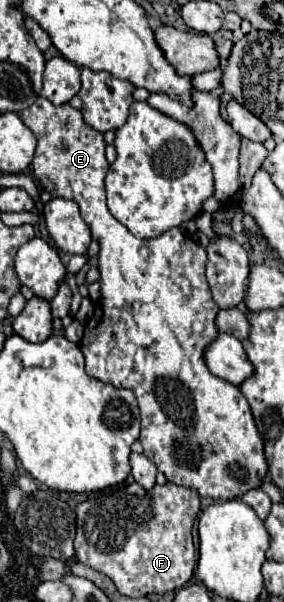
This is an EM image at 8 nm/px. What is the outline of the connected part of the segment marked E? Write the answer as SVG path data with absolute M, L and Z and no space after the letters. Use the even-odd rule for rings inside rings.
M38 97L32 107L20 113L20 119L38 139L32 161L34 179L52 197L76 201L82 219L92 231L92 239L100 245L100 301L96 303L90 331L84 333L80 341L86 373L98 381L134 391L142 415L140 443L144 455L156 463L158 471L162 471L170 483L196 489L200 497L212 499L238 499L250 489L260 489L268 475L268 459L264 457L264 443L254 425L250 405L236 385L212 375L202 359L204 347L218 335L214 317L220 309L210 295L204 275L204 247L194 239L190 241L178 227L154 239L136 239L110 215L104 189L104 177L108 173L108 161L104 157L106 143L100 131L94 131L84 123L78 109L68 103L56 107L46 97Z

